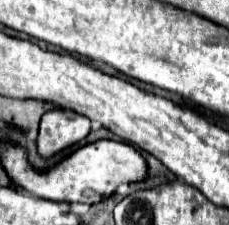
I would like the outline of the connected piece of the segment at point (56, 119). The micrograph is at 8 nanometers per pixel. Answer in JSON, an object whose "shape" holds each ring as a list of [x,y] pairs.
{"shape":[[[65,108],[47,110],[41,118],[37,148],[41,156],[51,156],[61,152],[63,148],[73,146],[75,142],[83,140],[89,134],[91,120],[83,114]]]}

